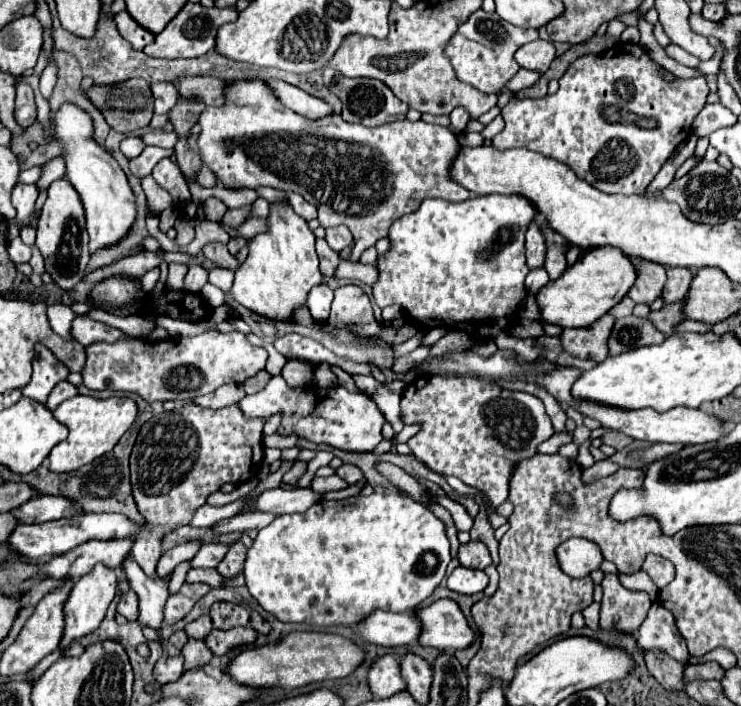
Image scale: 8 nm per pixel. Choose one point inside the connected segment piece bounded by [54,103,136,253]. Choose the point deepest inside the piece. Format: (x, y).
(110, 211)

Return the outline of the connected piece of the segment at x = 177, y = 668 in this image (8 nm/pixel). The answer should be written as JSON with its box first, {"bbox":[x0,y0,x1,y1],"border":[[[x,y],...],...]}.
{"bbox":[154,655,184,685],"border":[[[162,655],[160,661],[154,665],[154,679],[156,683],[164,685],[168,681],[176,681],[184,673],[184,657],[182,655]]]}

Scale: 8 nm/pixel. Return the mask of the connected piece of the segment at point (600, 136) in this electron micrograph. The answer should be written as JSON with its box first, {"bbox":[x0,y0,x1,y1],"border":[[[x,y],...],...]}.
{"bbox":[492,43,708,195],"border":[[[616,43],[612,49],[604,51],[604,53],[598,53],[598,55],[584,55],[580,59],[576,59],[568,71],[562,75],[560,79],[560,89],[554,93],[554,95],[546,95],[542,99],[516,99],[502,109],[502,117],[506,121],[506,127],[502,133],[498,133],[494,139],[492,139],[492,145],[494,149],[498,151],[506,151],[506,149],[530,149],[530,151],[536,151],[536,153],[542,153],[550,159],[556,159],[560,163],[566,163],[580,179],[584,179],[586,183],[590,183],[594,189],[602,191],[602,193],[622,193],[622,195],[632,195],[632,193],[642,193],[650,183],[652,179],[656,177],[656,173],[660,171],[660,167],[664,165],[664,161],[670,157],[670,153],[676,149],[678,143],[682,143],[688,135],[690,135],[690,127],[692,127],[692,121],[694,117],[702,111],[702,107],[706,105],[706,95],[708,95],[708,85],[706,85],[706,79],[704,77],[696,77],[696,79],[676,79],[672,83],[664,81],[658,73],[658,65],[650,59],[650,55],[646,53],[644,47],[640,45],[630,45],[630,43]]]}

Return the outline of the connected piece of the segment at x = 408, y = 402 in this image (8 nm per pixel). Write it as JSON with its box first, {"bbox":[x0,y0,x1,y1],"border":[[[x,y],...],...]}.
{"bbox":[400,375,554,507],"border":[[[470,375],[418,377],[404,387],[400,405],[402,405],[404,423],[422,423],[422,431],[408,441],[412,453],[420,461],[424,461],[430,469],[444,475],[454,475],[462,479],[466,485],[484,491],[492,507],[498,507],[508,499],[508,479],[512,475],[514,463],[532,457],[536,453],[536,445],[540,445],[550,435],[554,435],[554,427],[550,423],[550,417],[546,415],[544,403],[536,395],[524,391],[510,391]]]}

